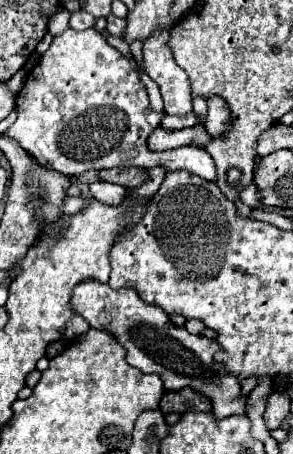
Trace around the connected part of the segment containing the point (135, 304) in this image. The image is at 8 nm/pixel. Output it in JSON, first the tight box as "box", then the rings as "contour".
{"box":[71,280,249,420],"contour":[[[85,280],[75,286],[71,302],[75,312],[83,316],[91,328],[99,328],[99,320],[107,320],[103,328],[127,348],[127,362],[141,372],[161,376],[167,390],[181,390],[189,386],[197,394],[207,396],[217,420],[235,414],[245,416],[249,394],[241,392],[237,376],[227,376],[227,372],[215,364],[215,352],[221,350],[215,340],[201,334],[189,334],[187,328],[175,326],[159,306],[143,302],[135,290],[113,290],[97,280]]]}

